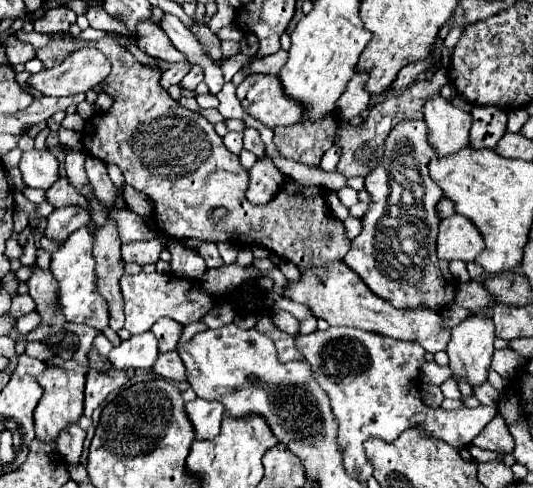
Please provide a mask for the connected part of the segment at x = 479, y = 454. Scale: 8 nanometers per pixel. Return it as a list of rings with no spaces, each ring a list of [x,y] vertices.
[[[471,445],[469,447],[469,451],[471,451],[471,455],[477,459],[477,461],[501,461],[501,453],[497,453],[497,457],[491,453],[491,451],[481,451],[479,447],[475,447],[475,445]]]

